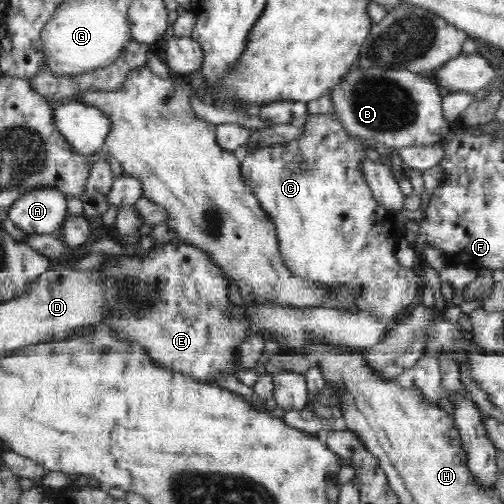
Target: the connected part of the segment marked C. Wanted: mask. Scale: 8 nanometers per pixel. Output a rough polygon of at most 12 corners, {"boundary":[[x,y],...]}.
{"boundary":[[328,114],[240,174],[294,277],[388,322],[418,298],[370,149]]}

